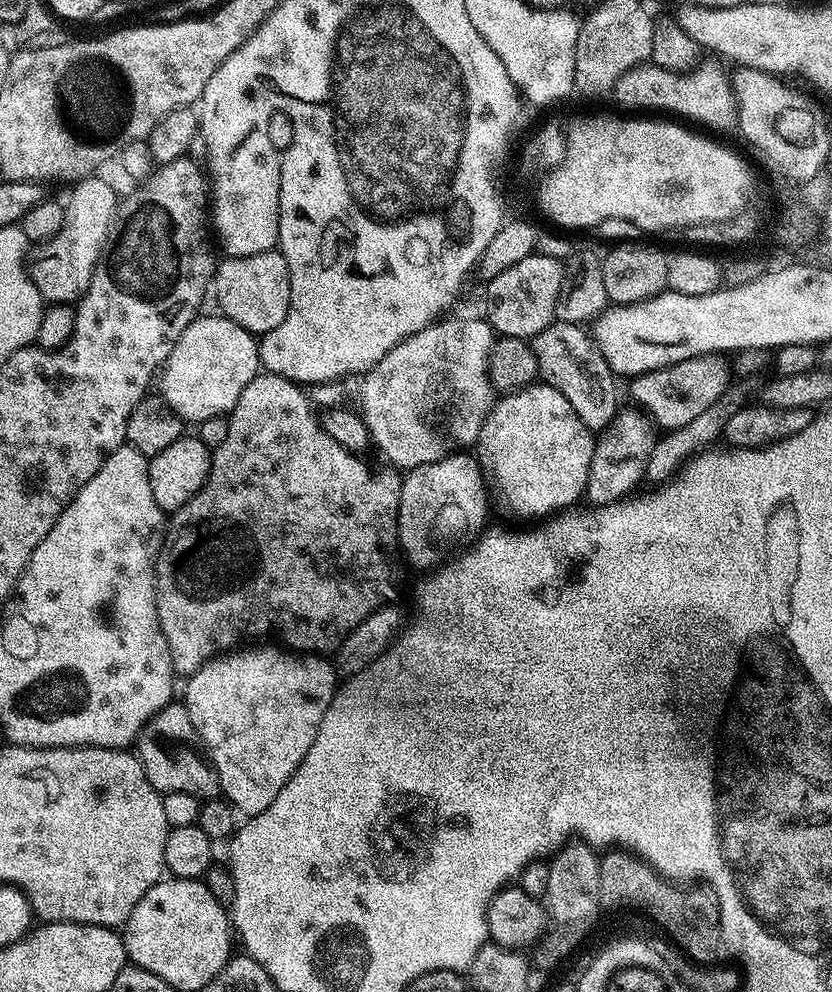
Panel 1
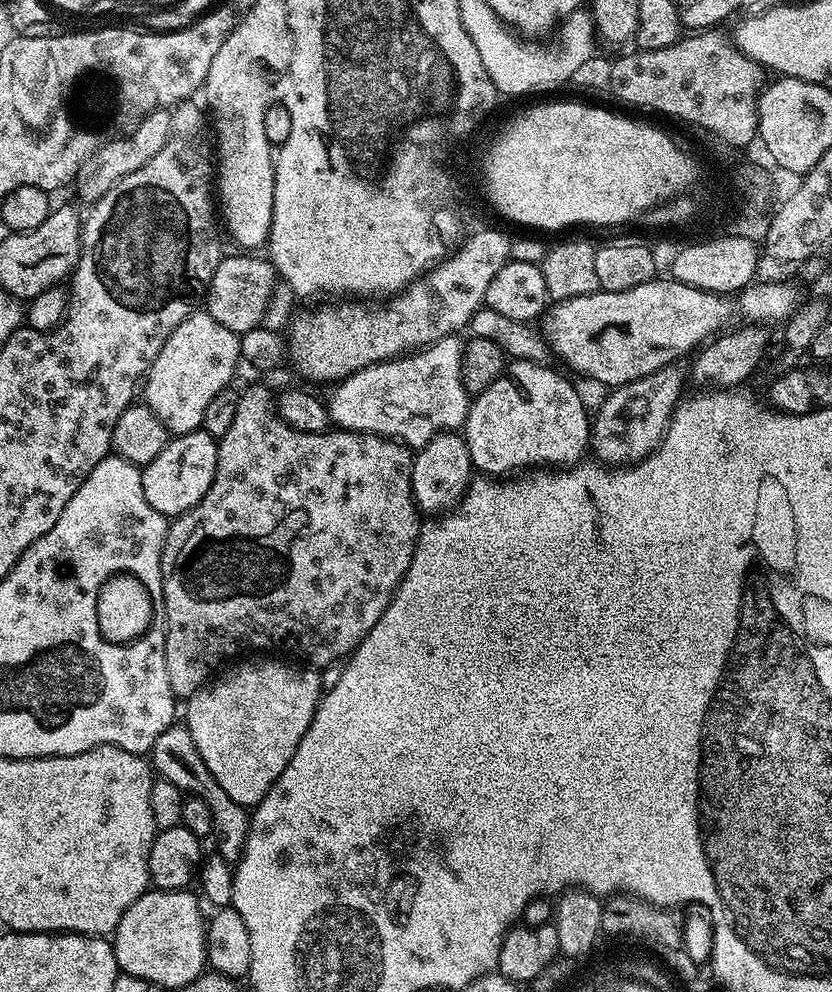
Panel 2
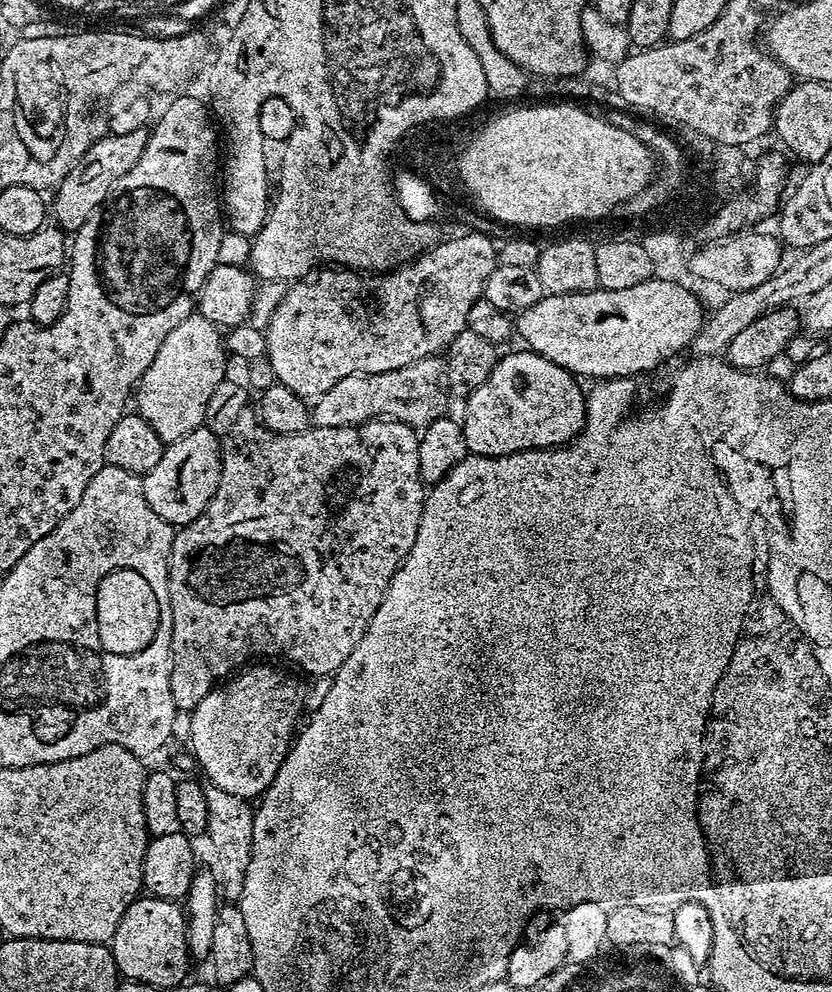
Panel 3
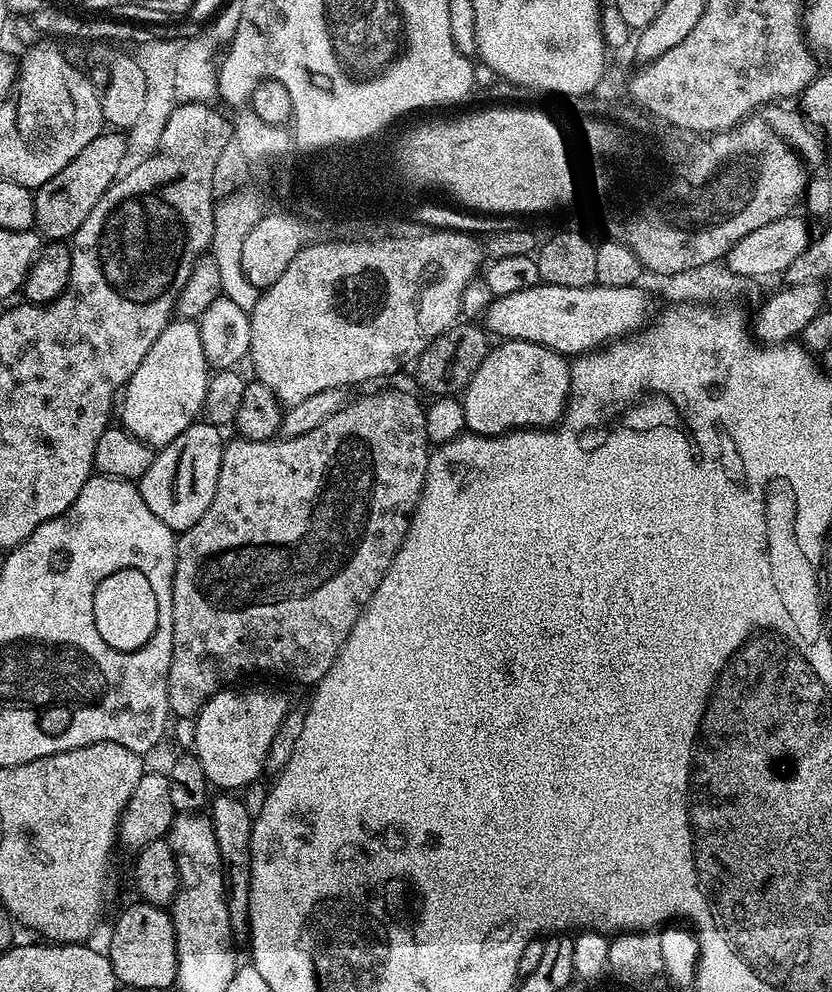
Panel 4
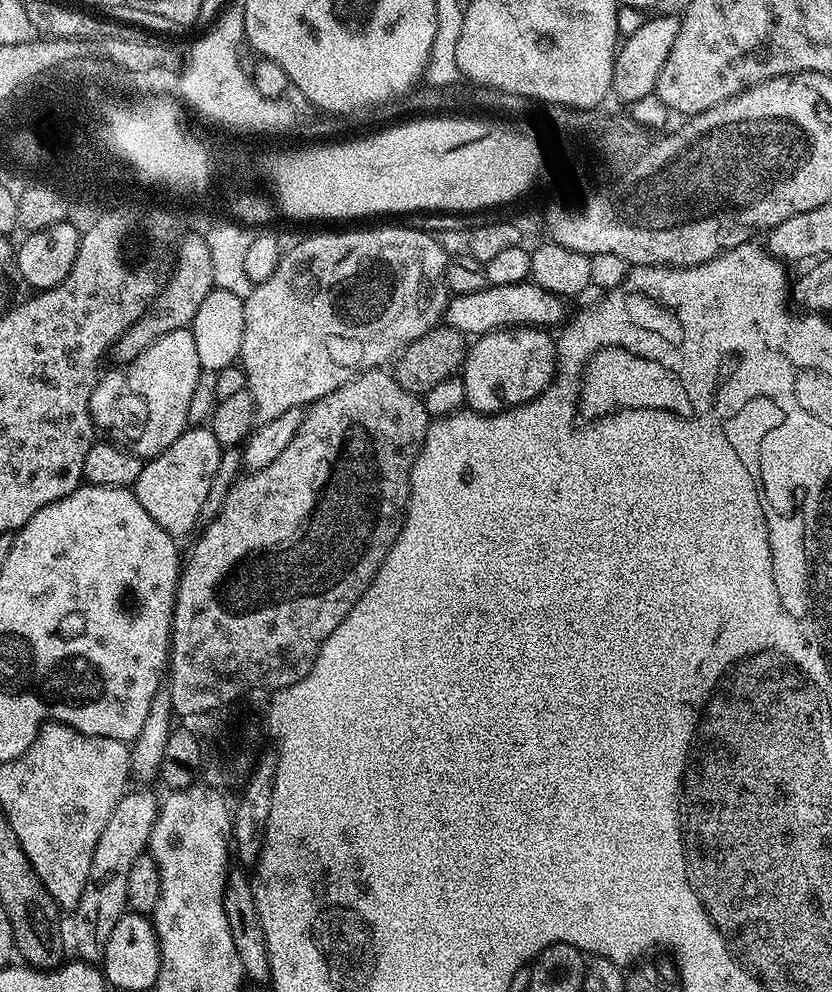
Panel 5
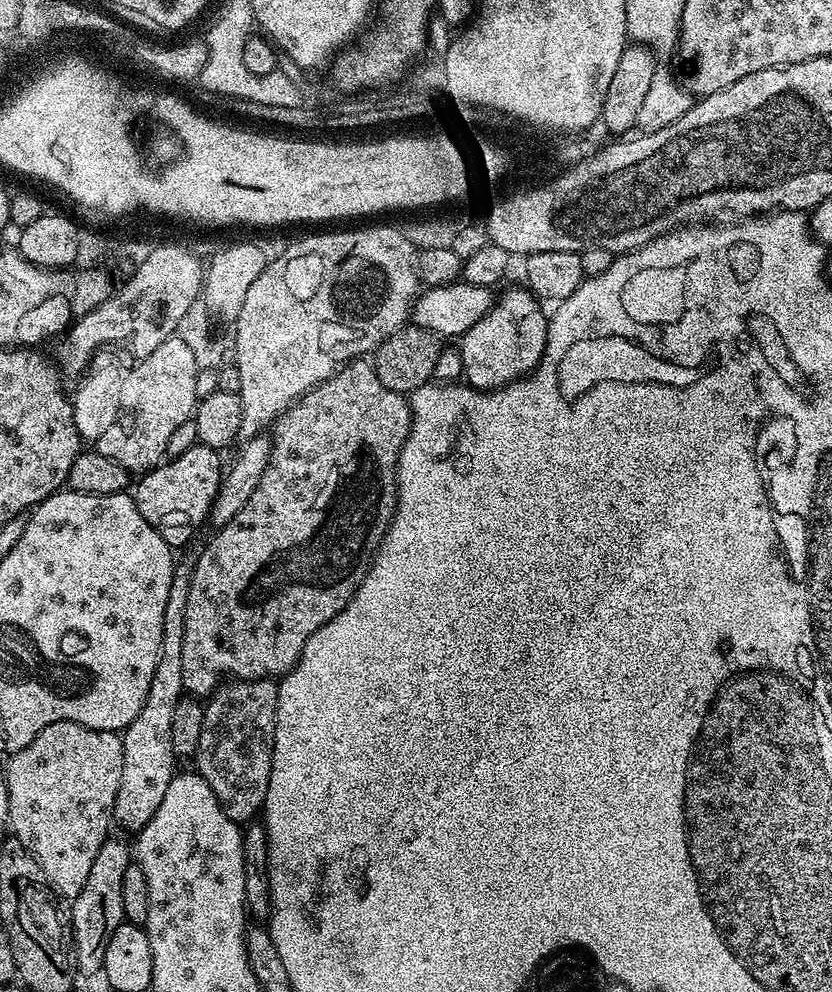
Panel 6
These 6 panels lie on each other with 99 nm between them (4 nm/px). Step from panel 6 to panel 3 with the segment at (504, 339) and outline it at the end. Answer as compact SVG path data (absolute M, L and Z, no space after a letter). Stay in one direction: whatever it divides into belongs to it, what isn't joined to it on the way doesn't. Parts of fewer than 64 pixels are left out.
M531 350L523 351L524 352L508 352L505 356L503 353L503 355L497 359L494 370L490 370L490 378L486 378L486 382L482 382L482 386L478 386L474 391L467 393L466 400L468 400L468 405L464 408L464 416L462 415L462 427L464 429L464 437L466 438L466 446L468 447L469 453L478 456L505 456L506 454L514 454L515 452L524 452L527 448L558 448L561 444L570 443L570 441L584 429L586 392L585 389L580 389L581 381L562 366L550 362L550 358L540 356L537 352Z

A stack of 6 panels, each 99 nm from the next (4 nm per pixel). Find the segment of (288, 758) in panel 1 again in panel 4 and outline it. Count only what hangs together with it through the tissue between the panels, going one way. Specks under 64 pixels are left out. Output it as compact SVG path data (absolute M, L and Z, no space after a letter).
M248 688L245 692L225 690L215 692L209 700L200 707L194 717L196 729L192 732L194 755L206 774L209 785L220 787L220 790L240 790L247 784L255 782L264 772L266 754L270 750L270 742L274 742L274 734L278 734L278 726L290 711L290 703L280 692L267 692L264 688Z

